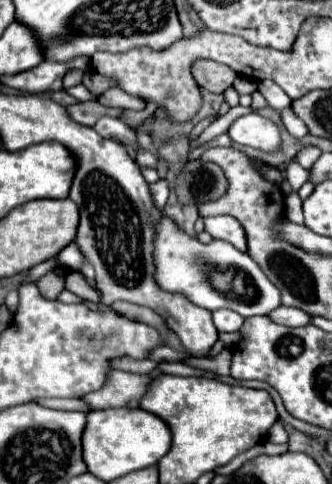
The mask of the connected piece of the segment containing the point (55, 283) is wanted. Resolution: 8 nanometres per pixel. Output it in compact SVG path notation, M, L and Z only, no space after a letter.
M49 271L47 275L43 275L39 281L37 281L37 287L41 291L41 295L45 299L57 299L57 295L63 291L65 287L65 277L63 275L57 275L55 271Z

